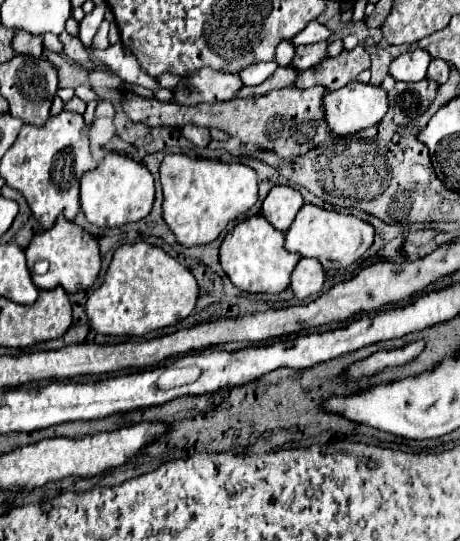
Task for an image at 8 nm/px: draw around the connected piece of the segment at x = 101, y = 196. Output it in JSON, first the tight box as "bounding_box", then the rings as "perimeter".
{"bounding_box":[79,152,155,228],"perimeter":[[[107,152],[95,170],[81,176],[79,184],[85,218],[101,228],[113,228],[143,220],[151,212],[155,200],[155,184],[149,170],[141,162],[135,162],[131,156],[117,152]]]}

